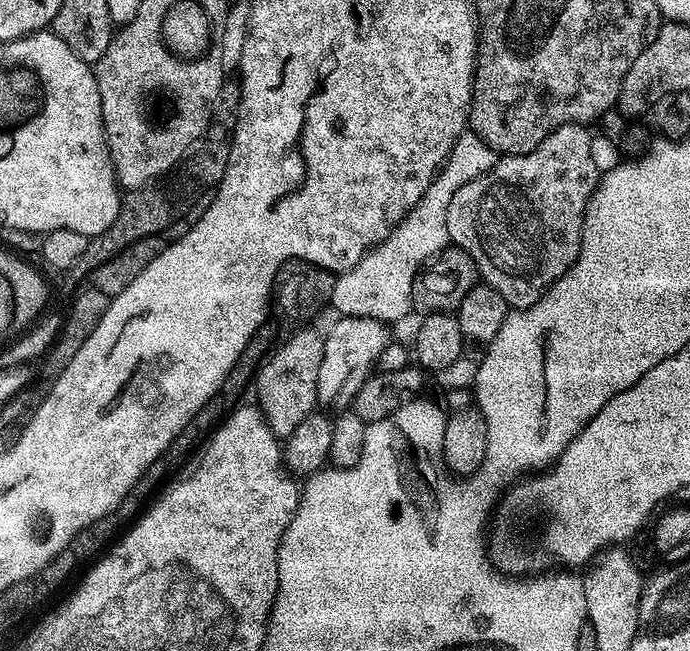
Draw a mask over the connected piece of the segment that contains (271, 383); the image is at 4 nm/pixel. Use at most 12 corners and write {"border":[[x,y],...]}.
{"border":[[304,326],[254,377],[255,403],[286,438],[317,407],[324,336]]}

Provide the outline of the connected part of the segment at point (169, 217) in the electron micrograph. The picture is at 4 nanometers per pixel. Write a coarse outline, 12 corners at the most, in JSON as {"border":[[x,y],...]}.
{"border":[[205,134],[167,173],[123,193],[71,279],[182,219],[220,187],[229,137]]}

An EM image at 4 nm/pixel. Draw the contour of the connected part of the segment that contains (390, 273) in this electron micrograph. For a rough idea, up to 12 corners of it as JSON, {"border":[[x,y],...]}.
{"border":[[454,142],[423,198],[337,277],[333,310],[381,322],[412,312],[412,283],[449,247],[446,210],[498,153]]}

